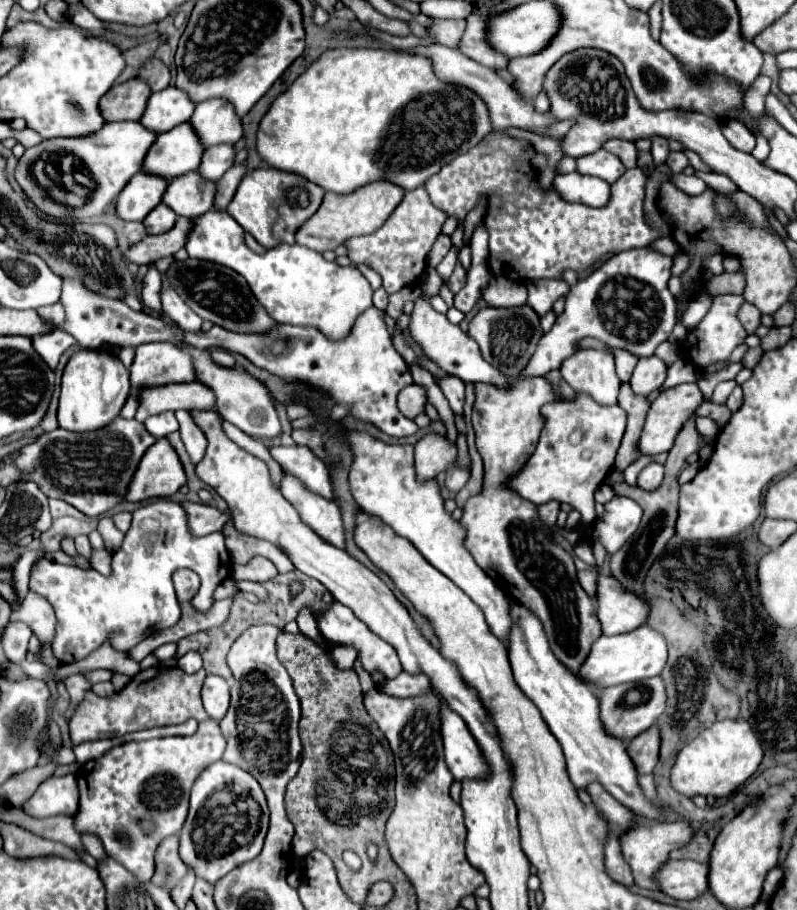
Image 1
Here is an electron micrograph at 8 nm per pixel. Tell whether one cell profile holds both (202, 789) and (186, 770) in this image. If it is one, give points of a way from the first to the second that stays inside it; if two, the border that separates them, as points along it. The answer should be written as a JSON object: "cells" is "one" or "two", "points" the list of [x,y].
{"cells":"two","points":[[178,835],[180,835],[180,831],[188,816],[190,793],[193,784],[207,766],[222,760]]}

